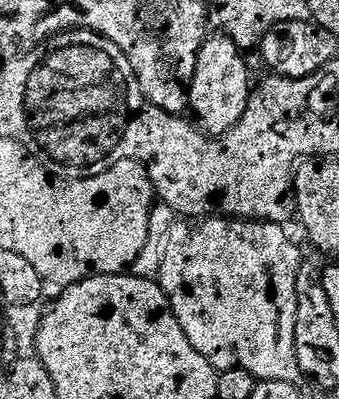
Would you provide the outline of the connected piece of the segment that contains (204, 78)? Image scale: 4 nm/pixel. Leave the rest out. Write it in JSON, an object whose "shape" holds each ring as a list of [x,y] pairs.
{"shape":[[[222,32],[208,33],[197,52],[197,64],[187,85],[187,106],[195,113],[193,118],[199,130],[208,136],[229,132],[229,128],[241,120],[241,112],[245,112],[253,82],[247,79],[247,62],[243,58],[246,58],[244,51]]]}

